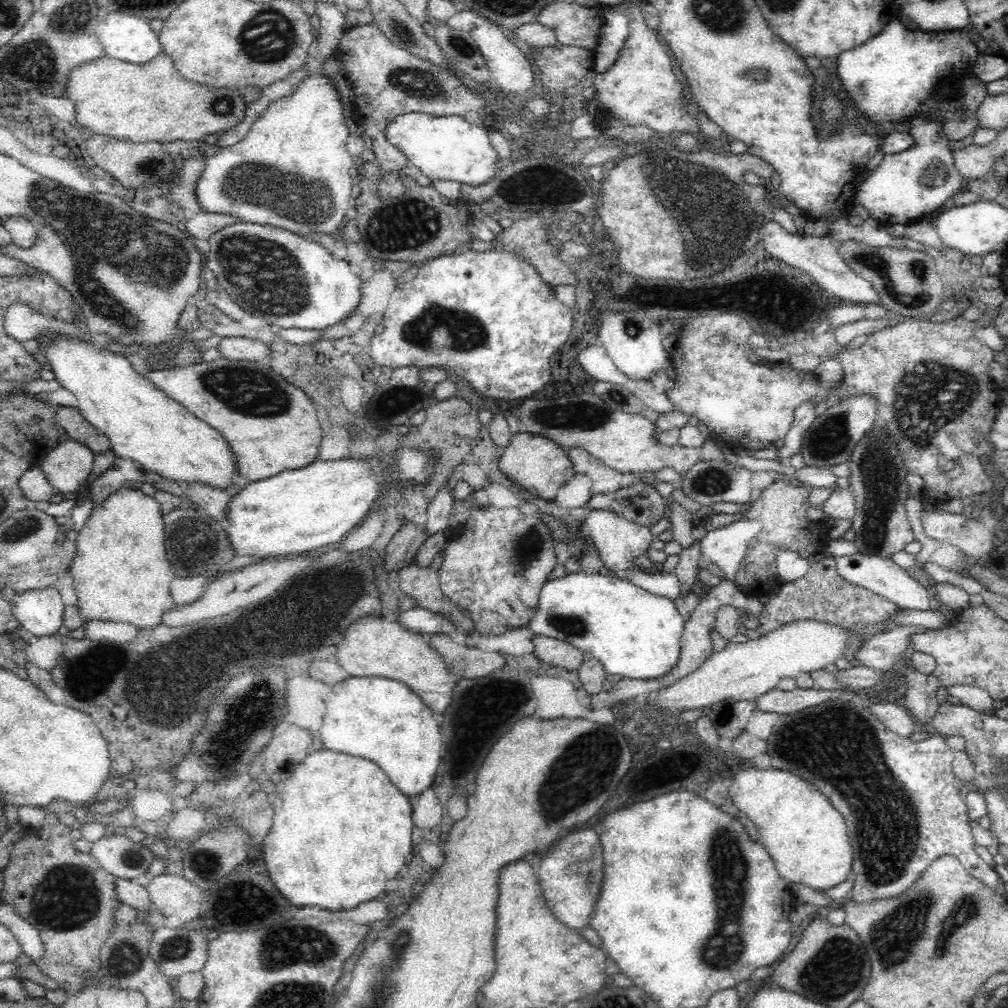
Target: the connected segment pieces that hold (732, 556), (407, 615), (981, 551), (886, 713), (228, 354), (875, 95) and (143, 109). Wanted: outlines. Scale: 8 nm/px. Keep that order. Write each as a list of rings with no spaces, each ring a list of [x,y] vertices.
[[[758,519],[735,520],[701,538],[702,556],[719,566],[728,581],[736,584],[739,565],[745,558],[747,547],[753,543],[762,528]]]
[[[416,608],[415,610],[406,610],[402,612],[399,622],[406,630],[412,632],[427,632],[428,634],[452,634],[452,632],[460,632],[459,628],[455,628],[450,623],[450,619],[442,615],[436,615],[434,612],[426,611],[424,608]]]
[[[922,511],[925,533],[940,544],[958,546],[967,557],[978,560],[986,557],[994,548],[993,530],[987,528],[979,518],[964,516],[950,511]]]
[[[875,702],[869,704],[869,711],[878,717],[888,727],[888,730],[895,732],[902,738],[908,739],[919,729],[913,716],[902,704]]]
[[[222,337],[216,349],[220,358],[234,361],[264,361],[270,355],[268,345],[248,337]]]
[[[897,18],[870,37],[865,43],[837,56],[836,73],[842,90],[856,112],[878,124],[901,122],[912,118],[930,98],[937,85],[948,76],[956,75],[974,65],[980,53],[971,34],[953,31],[908,31]]]
[[[164,54],[147,64],[129,64],[114,58],[97,58],[70,72],[63,98],[76,107],[76,118],[92,134],[132,143],[201,142],[212,134],[235,128],[248,108],[243,96],[228,88],[210,88],[182,78]]]

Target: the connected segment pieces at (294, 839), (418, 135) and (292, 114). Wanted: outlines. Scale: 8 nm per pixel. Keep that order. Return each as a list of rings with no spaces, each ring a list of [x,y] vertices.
[[[311,751],[306,758],[292,772],[288,780],[282,782],[282,786],[277,786],[276,796],[272,798],[271,804],[273,814],[273,826],[268,835],[263,840],[264,858],[266,866],[270,872],[270,880],[274,886],[282,892],[284,898],[288,898],[294,906],[322,906],[328,911],[338,911],[338,908],[356,908],[358,904],[368,900],[383,897],[384,886],[388,880],[396,877],[398,870],[404,866],[404,856],[413,848],[412,832],[415,824],[413,823],[413,808],[409,796],[400,792],[391,782],[390,777],[372,760],[361,758],[361,756],[350,756],[338,754],[338,752]]]
[[[410,113],[402,116],[390,117],[385,121],[386,138],[390,141],[393,148],[397,148],[399,152],[406,157],[409,164],[413,164],[421,170],[430,180],[455,180],[461,184],[474,184],[480,186],[486,180],[490,180],[496,172],[496,152],[490,146],[488,132],[484,132],[481,126],[472,126],[466,120],[457,115],[449,116],[431,116],[424,113]]]
[[[315,74],[307,77],[302,81],[302,84],[291,93],[290,96],[275,100],[270,104],[270,108],[259,116],[259,119],[252,125],[251,130],[244,137],[242,142],[228,147],[223,147],[218,153],[207,157],[205,160],[205,167],[198,180],[196,180],[196,188],[194,188],[194,196],[198,197],[199,206],[201,206],[201,214],[226,214],[227,216],[234,216],[239,218],[240,222],[270,225],[284,230],[290,230],[294,234],[318,234],[332,235],[337,233],[338,227],[344,222],[344,218],[351,208],[356,208],[356,201],[350,197],[352,186],[354,186],[354,174],[356,169],[355,162],[346,151],[345,145],[353,130],[351,124],[344,124],[344,116],[342,115],[342,106],[338,100],[338,94],[334,92],[334,86],[322,76],[322,74]]]

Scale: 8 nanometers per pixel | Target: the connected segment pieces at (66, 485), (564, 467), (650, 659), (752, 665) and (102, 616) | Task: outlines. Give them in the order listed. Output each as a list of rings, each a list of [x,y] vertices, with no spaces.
[[[71,439],[54,447],[41,464],[48,482],[60,494],[72,494],[86,482],[94,464],[94,452]]]
[[[518,433],[510,439],[510,444],[502,450],[499,467],[510,480],[526,490],[536,490],[536,494],[546,500],[555,500],[558,489],[576,474],[566,448],[545,436],[531,433]]]
[[[580,572],[569,573],[544,584],[539,592],[537,612],[530,624],[526,624],[526,628],[533,635],[554,637],[593,655],[610,675],[620,674],[624,679],[651,680],[664,676],[676,664],[684,620],[673,600],[650,594],[632,582],[602,574]]]
[[[809,619],[790,622],[757,639],[730,642],[724,649],[712,653],[698,670],[662,690],[656,698],[656,704],[660,708],[674,708],[680,712],[703,709],[722,699],[756,702],[766,692],[775,690],[784,677],[795,679],[802,672],[813,673],[825,669],[828,664],[835,664],[843,656],[843,650],[851,643],[849,640],[852,637],[866,640],[866,636],[857,636],[840,625]]]
[[[121,488],[114,491],[99,507],[96,507],[91,512],[89,519],[85,522],[85,526],[77,536],[76,555],[70,567],[70,575],[74,579],[74,590],[77,596],[77,608],[84,619],[84,622],[92,622],[92,620],[100,620],[101,622],[114,622],[130,624],[140,629],[152,629],[154,626],[162,625],[164,614],[168,614],[170,610],[176,608],[175,602],[172,600],[170,593],[170,584],[174,581],[173,568],[167,560],[164,542],[164,515],[160,510],[160,504],[155,497],[150,497],[141,490]]]

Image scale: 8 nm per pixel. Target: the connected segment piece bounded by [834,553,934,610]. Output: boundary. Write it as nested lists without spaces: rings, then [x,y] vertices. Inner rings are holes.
[[[858,553],[852,554],[852,556],[836,557],[834,560],[838,575],[843,580],[854,586],[879,594],[880,597],[897,604],[900,609],[927,610],[934,606],[926,588],[914,580],[906,569],[897,566],[890,558],[884,559],[874,555],[866,556]]]

